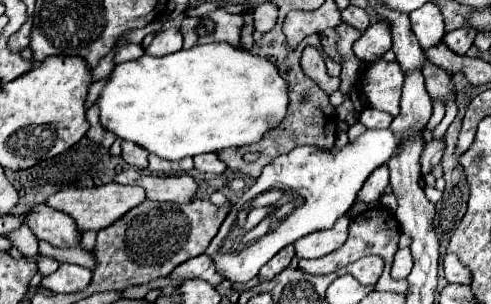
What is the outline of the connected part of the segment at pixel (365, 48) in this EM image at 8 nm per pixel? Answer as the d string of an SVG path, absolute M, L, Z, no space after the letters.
M385 21L371 25L353 43L353 53L357 55L359 61L373 61L379 55L385 55L389 49L391 49L391 31Z

